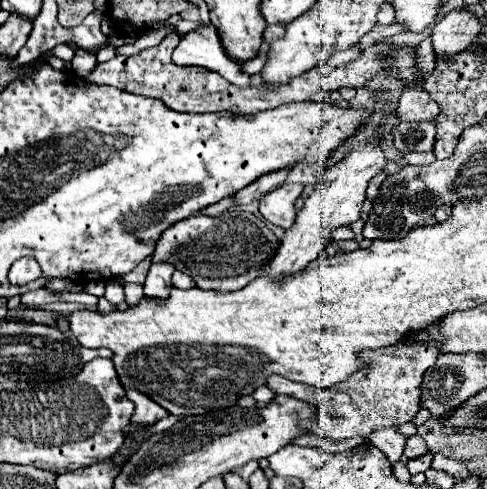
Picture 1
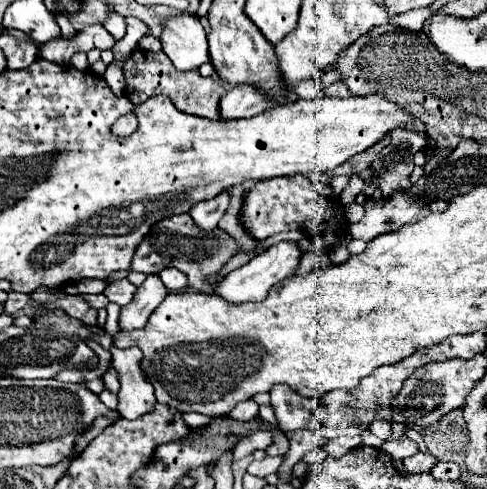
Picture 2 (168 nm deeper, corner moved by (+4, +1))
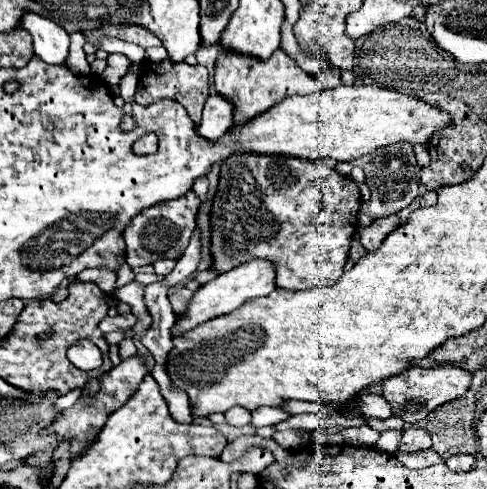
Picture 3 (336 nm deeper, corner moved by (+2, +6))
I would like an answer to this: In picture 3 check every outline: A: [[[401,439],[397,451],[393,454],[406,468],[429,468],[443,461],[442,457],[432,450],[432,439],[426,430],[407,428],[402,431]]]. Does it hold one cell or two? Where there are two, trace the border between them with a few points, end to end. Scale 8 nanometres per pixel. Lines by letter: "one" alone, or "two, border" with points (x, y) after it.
A: two, border (431, 447), (412, 453), (397, 451)

